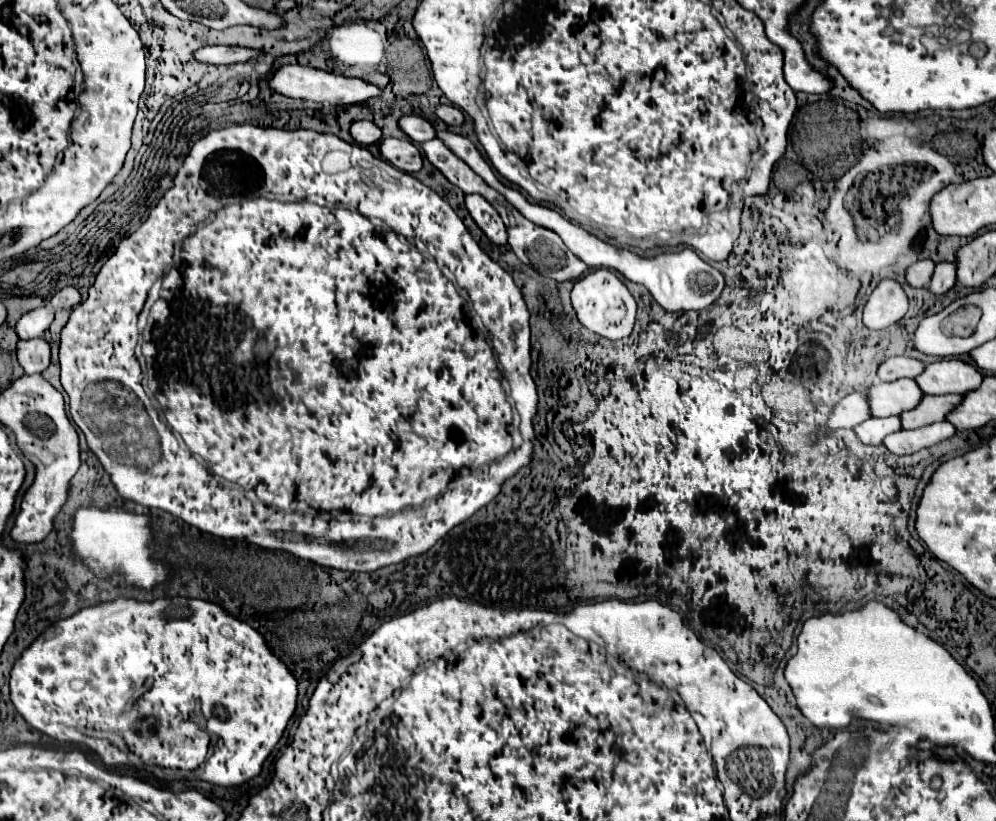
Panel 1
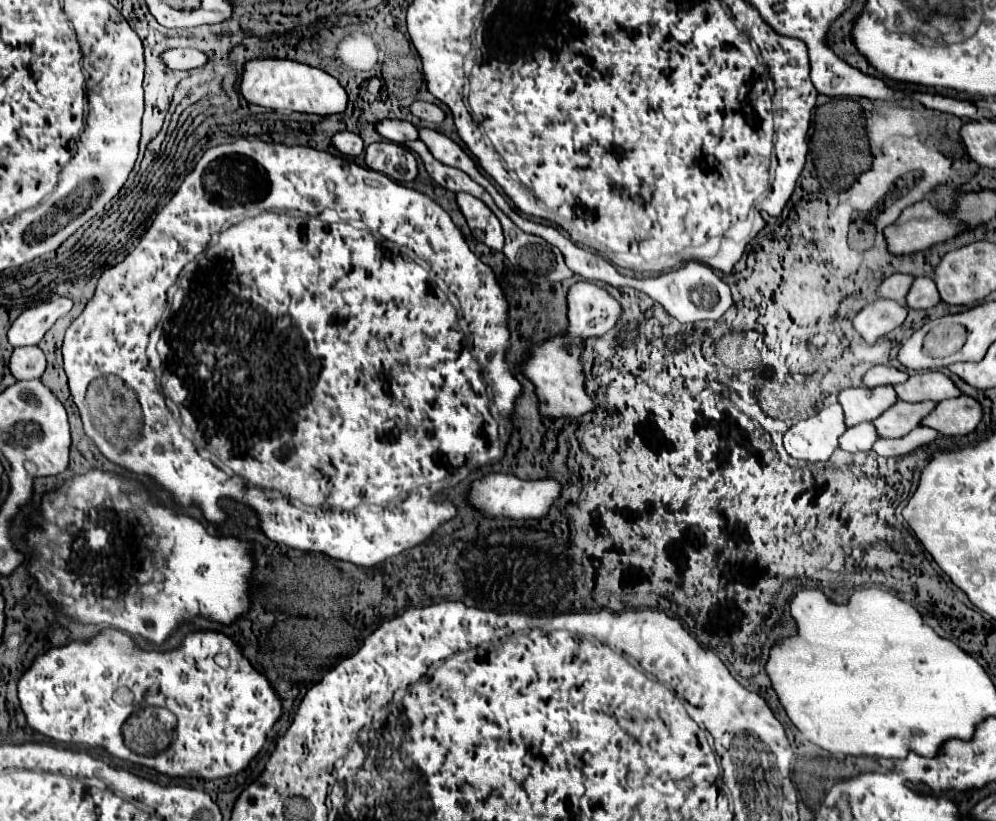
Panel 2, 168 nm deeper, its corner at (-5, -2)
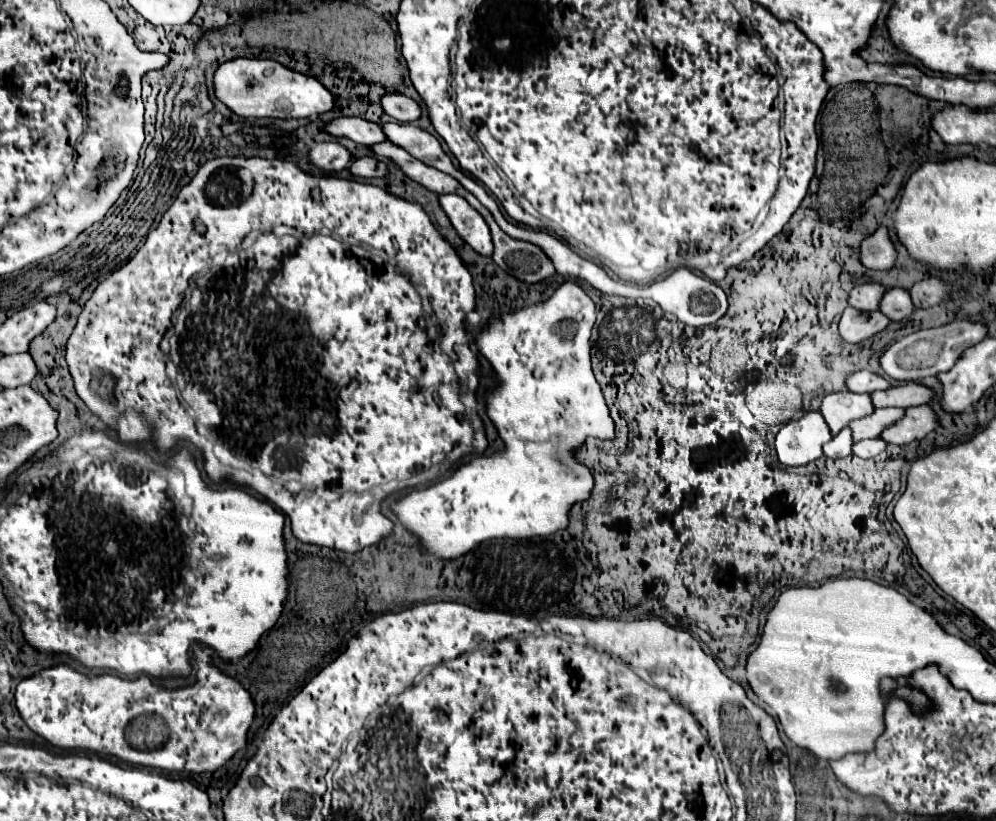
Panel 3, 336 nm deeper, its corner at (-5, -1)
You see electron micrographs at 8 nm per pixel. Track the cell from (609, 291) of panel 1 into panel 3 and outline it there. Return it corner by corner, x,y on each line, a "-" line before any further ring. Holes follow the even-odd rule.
565,281
545,303
493,317
489,321
489,329
477,337
475,345
479,353
489,359
499,375
499,387
487,395
487,415
499,433
515,431
521,445
513,445
511,439
503,453
495,453
489,459
473,459
445,481
433,483
427,489
415,489
393,505
395,515
423,541
429,553
441,559
455,559
489,539
529,539
533,535
551,535
567,527
571,505
589,497
593,475
585,465
573,459
573,449
589,435
613,439
615,429
601,387
591,371
589,337
595,321
597,307
593,299
577,283

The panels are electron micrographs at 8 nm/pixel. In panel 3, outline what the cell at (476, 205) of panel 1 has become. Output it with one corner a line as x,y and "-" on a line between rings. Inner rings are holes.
441,195
439,197
441,207
449,215
453,227
461,235
465,243
469,243
477,253
491,257
493,255
493,239
489,225
481,217
479,211
475,211
463,197
459,195

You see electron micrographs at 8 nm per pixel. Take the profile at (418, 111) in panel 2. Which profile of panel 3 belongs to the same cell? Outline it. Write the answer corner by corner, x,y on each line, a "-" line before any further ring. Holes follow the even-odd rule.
385,95
381,99
381,105
387,115
401,123
413,123
421,117
421,107
411,97
405,95

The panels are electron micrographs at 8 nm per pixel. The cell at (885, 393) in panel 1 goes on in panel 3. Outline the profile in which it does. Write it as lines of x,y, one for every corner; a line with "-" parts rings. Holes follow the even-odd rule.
849,389
829,393
819,411
823,413
829,429
833,435
837,435
843,427
849,425
849,421
871,415
875,411
873,399
869,393
853,393

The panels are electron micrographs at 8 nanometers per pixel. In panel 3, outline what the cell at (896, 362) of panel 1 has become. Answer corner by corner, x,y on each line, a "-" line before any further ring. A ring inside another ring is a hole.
869,369
857,371
851,377
847,377
847,389
855,391
855,393
873,393
877,389
889,389
889,381

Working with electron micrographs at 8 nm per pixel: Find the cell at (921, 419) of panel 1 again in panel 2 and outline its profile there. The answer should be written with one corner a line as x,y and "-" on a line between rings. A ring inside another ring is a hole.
895,402
895,406
887,408
879,418
873,420
875,430
879,430
879,438
901,438
903,434
909,434
919,422
931,412
935,402

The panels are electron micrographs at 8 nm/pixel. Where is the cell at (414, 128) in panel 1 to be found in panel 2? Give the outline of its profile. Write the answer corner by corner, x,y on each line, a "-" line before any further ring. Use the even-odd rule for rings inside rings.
379,120
375,124
375,132
395,144
403,144
407,140
417,138
417,128
405,120

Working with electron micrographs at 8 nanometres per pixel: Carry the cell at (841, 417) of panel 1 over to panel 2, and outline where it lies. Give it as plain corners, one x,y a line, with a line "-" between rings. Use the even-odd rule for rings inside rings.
833,404
791,426
783,436
783,446
791,458
819,462
835,452
843,432
843,410
839,404

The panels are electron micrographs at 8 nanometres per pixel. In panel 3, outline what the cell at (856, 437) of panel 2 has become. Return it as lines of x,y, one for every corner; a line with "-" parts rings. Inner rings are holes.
847,427
825,445
823,453
827,457
847,457
851,455
851,449
853,449
853,435
851,435
851,429

